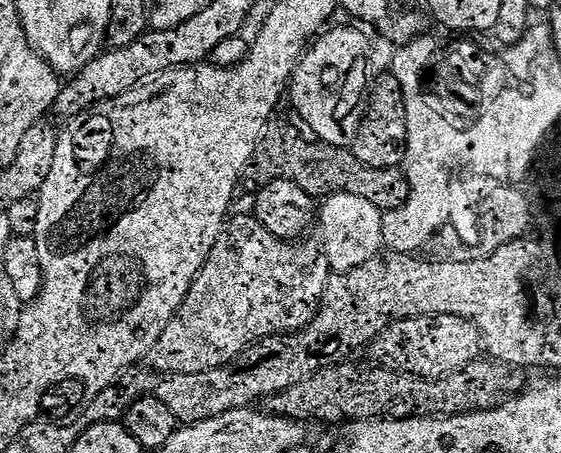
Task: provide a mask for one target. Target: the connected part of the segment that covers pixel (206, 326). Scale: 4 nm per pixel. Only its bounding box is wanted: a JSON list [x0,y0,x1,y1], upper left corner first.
[147,216,331,373]

